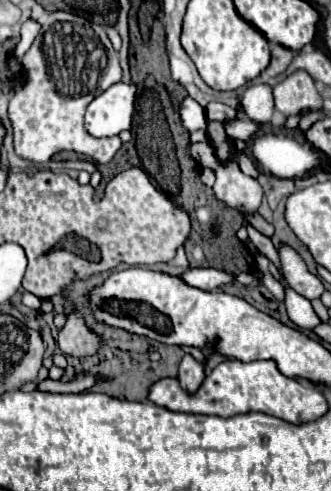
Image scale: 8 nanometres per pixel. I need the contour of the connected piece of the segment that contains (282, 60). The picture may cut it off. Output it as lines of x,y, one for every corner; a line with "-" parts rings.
270,42
270,50
272,50
272,62
266,68
266,74
268,76
278,76
290,66
290,62
294,58
294,52
284,48
284,46
280,46
280,44
276,44
276,42

